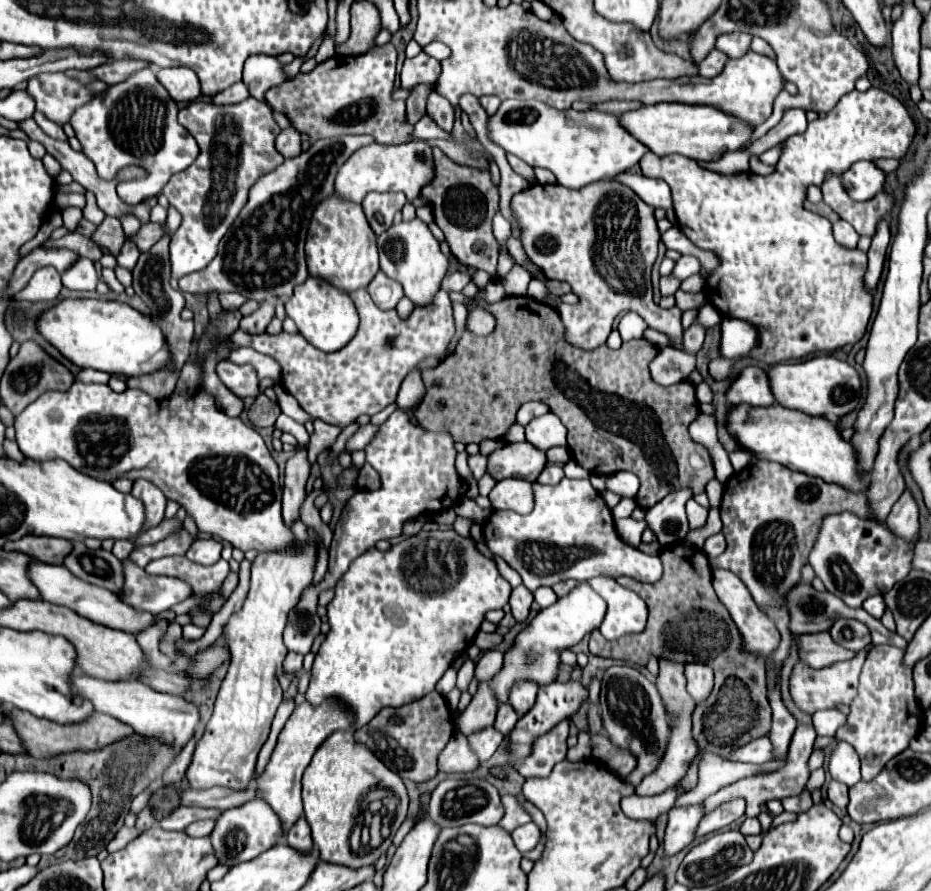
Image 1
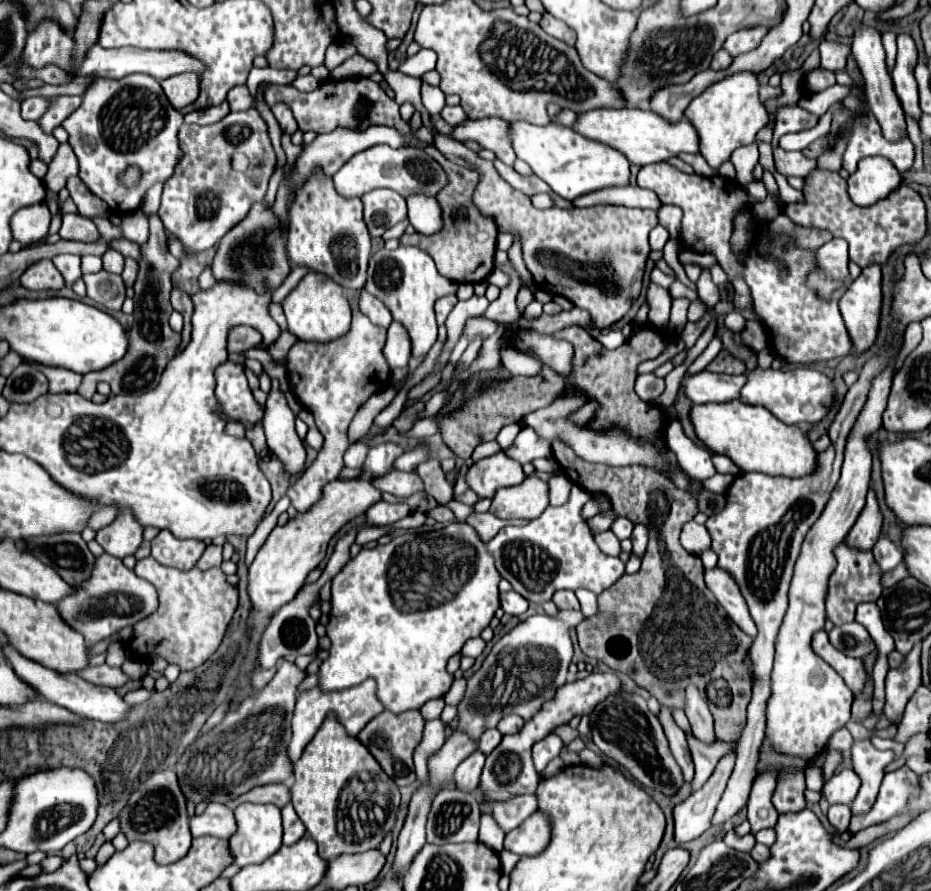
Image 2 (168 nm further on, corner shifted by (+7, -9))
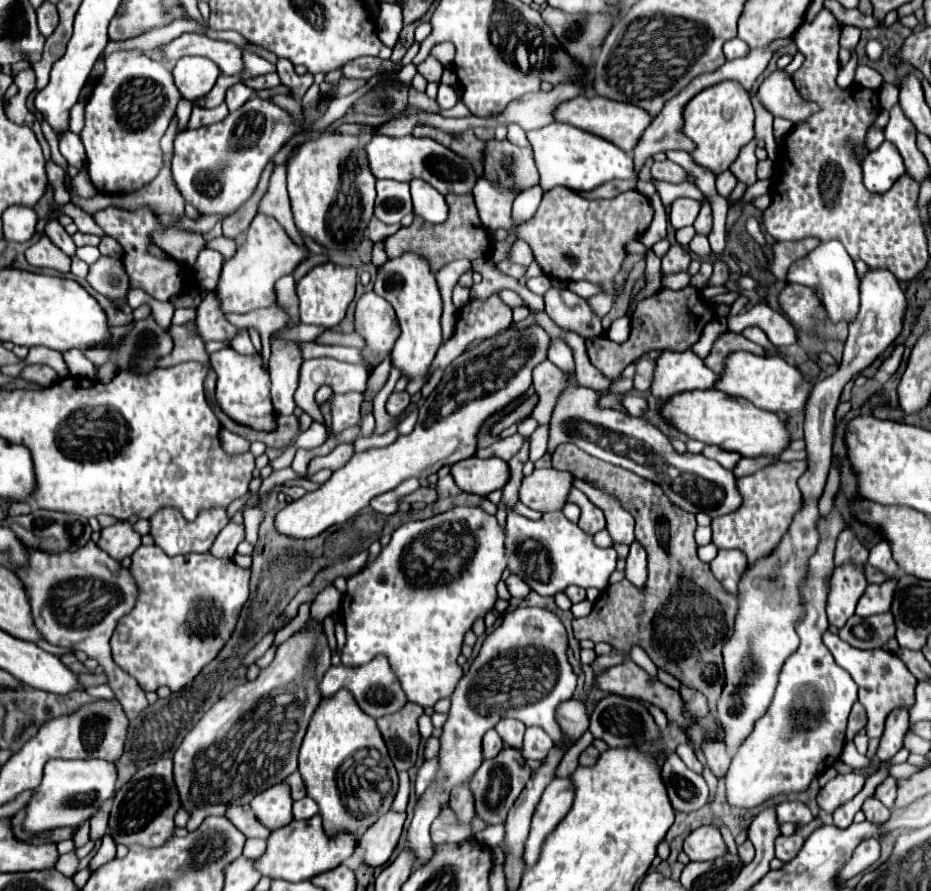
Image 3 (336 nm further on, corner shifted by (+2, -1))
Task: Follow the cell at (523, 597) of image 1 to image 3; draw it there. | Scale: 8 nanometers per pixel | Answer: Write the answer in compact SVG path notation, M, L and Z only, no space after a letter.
M511 575L507 581L507 589L509 589L509 593L511 593L511 597L517 597L517 599L525 599L527 595L529 595L529 587L527 587L527 583L523 583L519 577L515 577L515 575Z

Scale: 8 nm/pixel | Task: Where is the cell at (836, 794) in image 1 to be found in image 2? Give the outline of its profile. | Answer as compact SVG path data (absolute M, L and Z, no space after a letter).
M830 805L828 821L838 833L844 833L850 825L850 807L848 805Z

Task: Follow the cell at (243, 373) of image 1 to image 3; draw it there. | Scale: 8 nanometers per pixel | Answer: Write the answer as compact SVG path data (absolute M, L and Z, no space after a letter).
M221 349L211 353L211 365L217 373L217 403L237 423L249 425L259 431L275 429L275 413L269 397L269 373L263 371L259 357L245 357L237 351Z

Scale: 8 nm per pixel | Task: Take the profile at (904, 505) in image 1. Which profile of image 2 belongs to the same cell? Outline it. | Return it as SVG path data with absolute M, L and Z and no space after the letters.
M886 537L878 539L872 553L882 571L892 571L894 567L898 567L902 563L902 549L898 545L894 545L892 541L888 541Z

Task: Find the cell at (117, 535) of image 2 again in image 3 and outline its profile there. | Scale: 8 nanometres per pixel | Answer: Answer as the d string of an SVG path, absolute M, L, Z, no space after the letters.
M117 521L115 525L101 531L101 539L97 545L113 559L121 561L127 555L133 555L133 551L141 545L141 535L129 521Z

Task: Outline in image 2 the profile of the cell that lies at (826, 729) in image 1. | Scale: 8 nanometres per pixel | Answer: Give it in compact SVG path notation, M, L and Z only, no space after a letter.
M842 727L842 729L838 729L838 731L830 737L830 741L828 741L828 749L850 751L850 749L852 749L852 743L854 743L854 739L852 739L850 731L848 731L846 727Z

